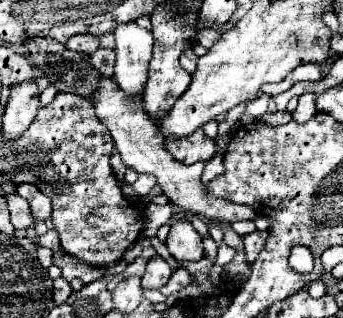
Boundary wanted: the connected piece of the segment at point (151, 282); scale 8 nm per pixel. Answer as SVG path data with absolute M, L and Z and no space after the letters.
M155 256L147 264L147 270L145 270L143 278L141 278L141 288L159 290L159 288L163 288L167 284L169 276L171 276L169 264L161 256Z

